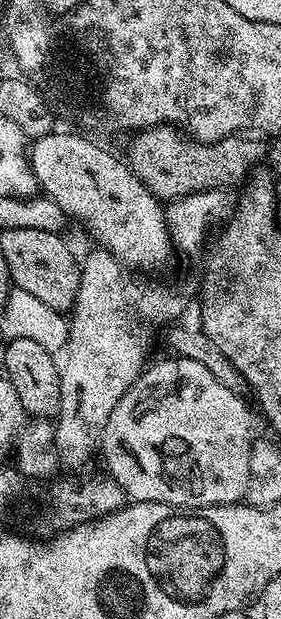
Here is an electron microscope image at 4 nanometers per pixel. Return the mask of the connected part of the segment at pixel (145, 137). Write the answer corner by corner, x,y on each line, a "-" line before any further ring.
172,125
142,127
134,135
137,136
129,143
128,165
133,174
137,176
137,180
150,193
160,196
165,201
181,199
184,195
194,195
200,191
215,191
228,188
230,186
228,183
239,182
246,172
247,175
261,163
259,162
261,159
261,147
253,140
256,138
246,137
241,133
229,135
226,139
220,139
217,143
198,143
196,139
182,133

